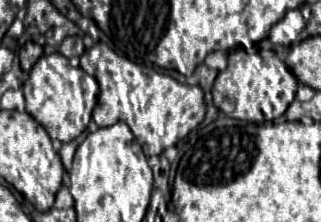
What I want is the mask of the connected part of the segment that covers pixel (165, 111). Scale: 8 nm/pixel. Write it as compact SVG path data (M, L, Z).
M96 43L92 49L84 51L84 55L80 57L80 67L96 77L100 85L98 105L92 113L96 125L110 127L116 121L124 121L132 129L136 141L142 145L146 157L160 155L164 149L176 145L204 119L206 105L200 87L182 85L176 79L158 71L156 81L150 81L146 67L116 55L105 43Z

